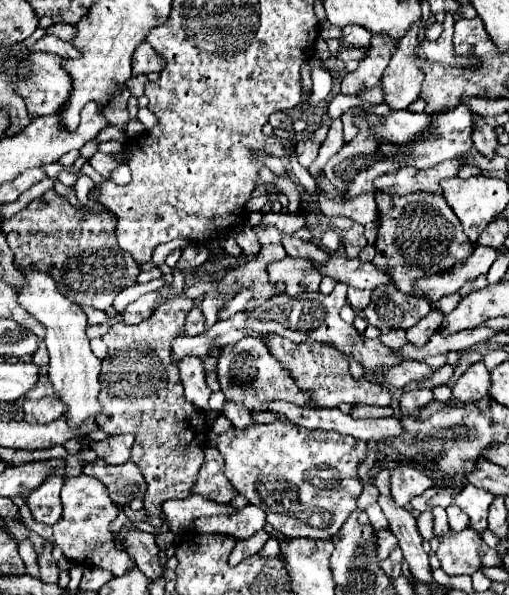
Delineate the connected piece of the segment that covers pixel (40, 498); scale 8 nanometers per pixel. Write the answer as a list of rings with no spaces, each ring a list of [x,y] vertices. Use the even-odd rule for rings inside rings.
[[[52,473],[46,477],[46,481],[30,491],[26,497],[26,505],[30,507],[36,521],[42,521],[46,525],[54,525],[62,517],[62,505],[60,505],[60,489],[64,485],[64,477],[58,473]]]

